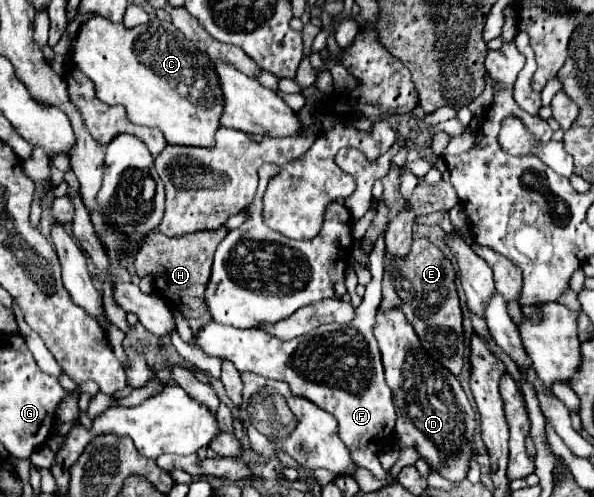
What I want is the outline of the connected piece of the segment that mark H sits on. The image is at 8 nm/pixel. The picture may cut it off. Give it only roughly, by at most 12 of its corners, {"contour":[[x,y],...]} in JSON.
{"contour":[[226,226],[166,238],[152,232],[134,272],[194,336],[212,320],[204,290]]}

